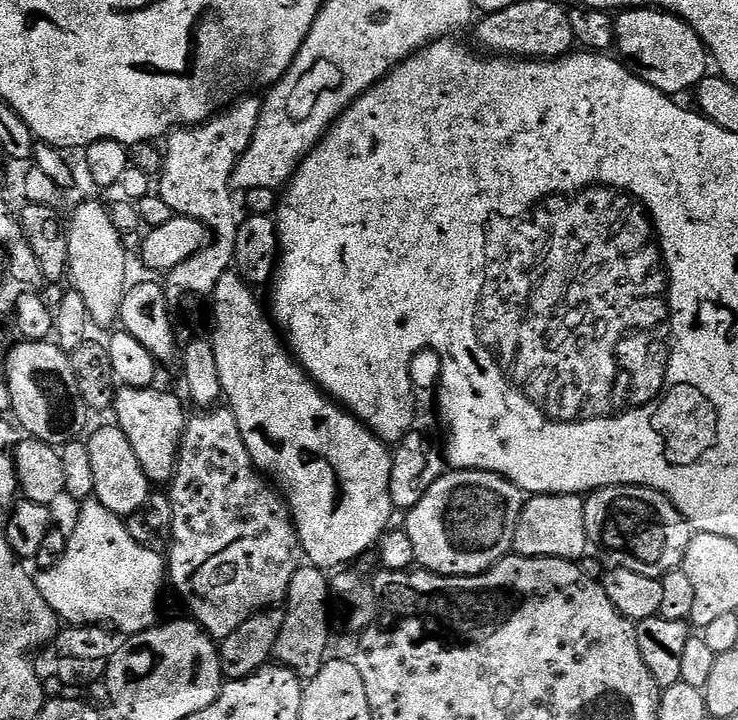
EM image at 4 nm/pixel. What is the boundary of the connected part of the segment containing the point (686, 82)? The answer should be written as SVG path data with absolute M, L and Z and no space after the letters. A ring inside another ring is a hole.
M630 8L615 17L615 51L619 59L627 64L637 76L650 86L669 94L695 89L709 75L710 53L688 23L682 17L666 12L662 8Z

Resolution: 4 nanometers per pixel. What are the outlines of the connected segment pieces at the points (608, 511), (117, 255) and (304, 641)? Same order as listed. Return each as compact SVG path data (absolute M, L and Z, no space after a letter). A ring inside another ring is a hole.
M610 486L600 488L597 492L589 492L584 502L584 513L586 514L586 534L589 541L596 542L600 536L601 542L610 551L617 552L624 559L621 560L623 567L634 570L634 574L663 578L672 569L681 567L694 535L694 529L688 523L688 519L668 501L668 497L649 488Z
M88 200L80 204L72 212L72 220L67 221L68 241L70 242L70 258L68 259L68 276L72 280L71 287L86 301L86 310L90 310L90 318L95 327L111 329L120 319L125 289L130 284L128 279L128 260L130 254L123 248L121 232L116 229L112 221L112 213L107 207L103 208L96 200Z
M301 565L290 582L283 630L276 643L274 656L283 667L291 669L302 680L309 680L318 674L326 662L330 642L330 600L332 593L329 577L312 565Z

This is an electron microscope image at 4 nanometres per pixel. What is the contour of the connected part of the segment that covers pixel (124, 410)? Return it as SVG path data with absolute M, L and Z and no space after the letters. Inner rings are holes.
M156 386L151 388L117 387L115 389L114 411L116 410L116 420L114 420L114 424L115 427L122 430L122 434L126 434L126 438L134 450L134 455L138 458L138 466L142 466L149 482L153 485L167 485L171 481L172 475L176 473L176 459L180 453L180 443L190 416L189 413L184 413L184 404L174 393L159 392L158 389L159 387Z

